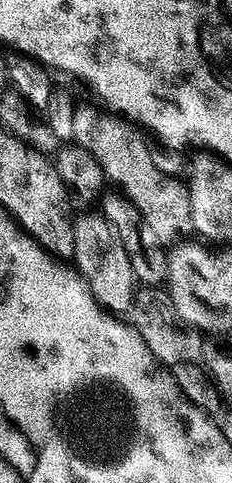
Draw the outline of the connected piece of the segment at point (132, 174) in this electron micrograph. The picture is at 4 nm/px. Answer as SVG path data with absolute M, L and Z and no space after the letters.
M81 104L76 107L71 120L72 141L82 146L91 156L95 156L106 179L133 201L152 241L154 238L157 242L176 243L182 236L188 235L185 233L190 233L193 224L188 185L182 179L180 182L179 179L164 174L153 163L153 154L149 151L148 144L141 139L142 131L134 123L97 106Z

